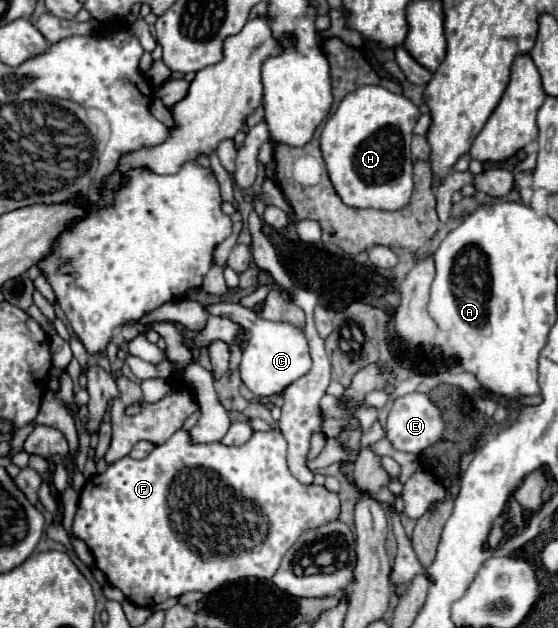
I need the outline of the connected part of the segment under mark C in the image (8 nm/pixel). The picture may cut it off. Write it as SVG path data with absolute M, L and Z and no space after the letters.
M234 302L215 303L215 305L207 305L205 311L209 315L223 315L229 317L233 321L237 321L239 325L243 325L243 329L251 331L251 341L247 345L247 349L243 351L243 361L239 367L241 373L241 381L259 397L267 397L267 395L275 395L281 393L289 383L297 381L301 375L305 375L311 369L311 357L309 357L309 345L307 339L303 335L301 329L289 325L289 323L273 323L267 321L263 317L259 317L257 313L253 313L251 309L245 309L243 305Z

